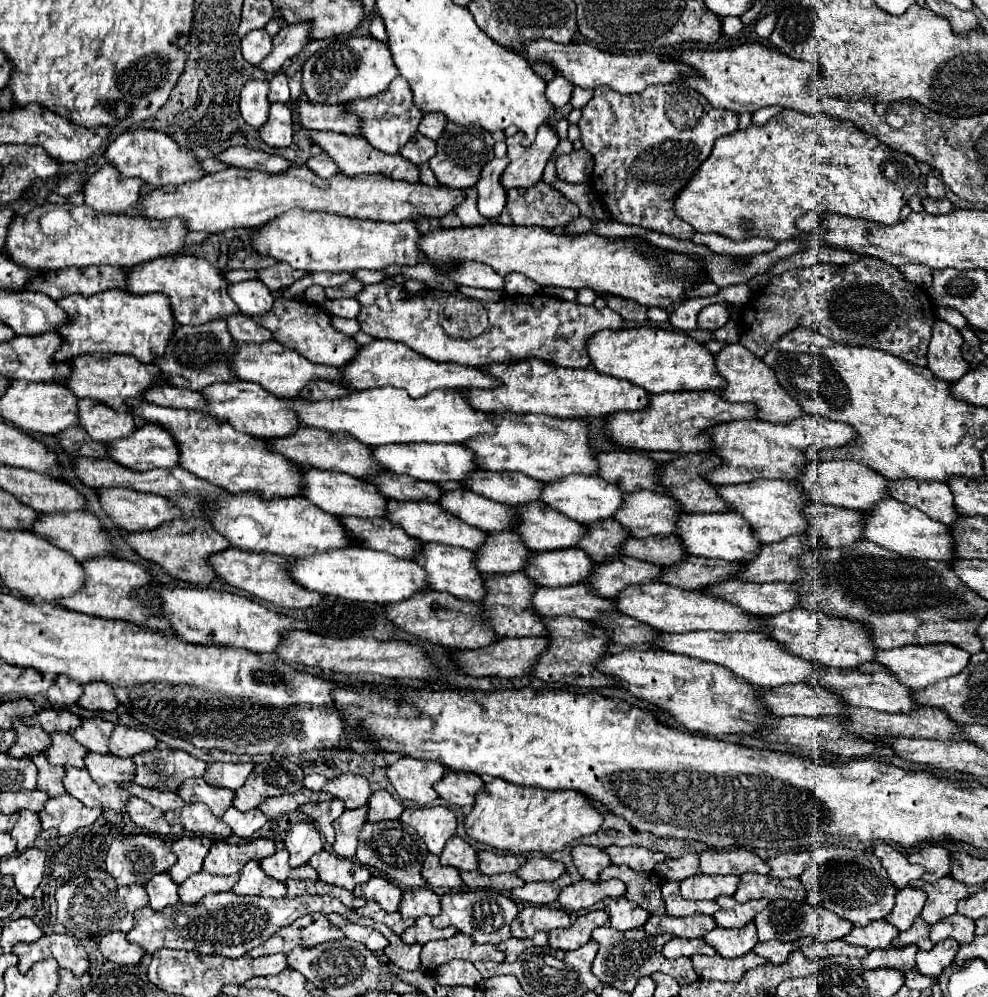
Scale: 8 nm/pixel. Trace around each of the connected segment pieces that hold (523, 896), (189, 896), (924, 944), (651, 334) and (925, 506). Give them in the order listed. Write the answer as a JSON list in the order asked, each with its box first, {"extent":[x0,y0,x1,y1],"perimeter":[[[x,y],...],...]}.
[{"extent":[511,873,573,905],"perimeter":[[[563,873],[559,879],[555,881],[543,881],[543,883],[525,883],[523,887],[517,887],[511,891],[511,897],[523,903],[531,903],[531,905],[551,905],[557,895],[561,893],[563,887],[571,885],[573,877],[569,873]]]},{"extent":[179,871,239,903],"perimeter":[[[199,871],[191,875],[185,883],[179,885],[179,897],[183,903],[197,903],[207,893],[229,891],[239,881],[239,875],[213,875],[207,871]]]},{"extent":[891,917,933,951],"perimeter":[[[917,917],[915,923],[907,931],[899,933],[899,937],[893,939],[891,945],[893,947],[905,947],[905,945],[911,945],[911,943],[917,945],[921,951],[931,951],[931,947],[933,947],[933,943],[929,941],[929,925],[923,923],[921,917]]]},{"extent":[587,327,725,395],"perimeter":[[[633,327],[619,331],[605,329],[587,339],[587,353],[597,371],[625,379],[651,395],[665,391],[721,391],[725,387],[723,379],[715,371],[715,355],[681,331],[665,331],[655,327]]]},{"extent":[887,479,959,525],"perimeter":[[[895,479],[887,481],[887,493],[909,507],[915,507],[935,521],[951,525],[959,515],[955,515],[955,505],[951,491],[941,481],[917,481],[917,479]]]}]

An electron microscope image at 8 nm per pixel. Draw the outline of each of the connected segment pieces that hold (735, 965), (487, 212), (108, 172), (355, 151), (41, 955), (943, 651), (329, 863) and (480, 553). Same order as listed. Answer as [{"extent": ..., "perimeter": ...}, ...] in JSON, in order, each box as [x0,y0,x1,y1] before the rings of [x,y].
[{"extent":[693,951,767,981],"perimeter":[[[749,951],[737,959],[725,959],[721,955],[707,957],[707,955],[693,955],[693,969],[701,979],[717,979],[717,981],[739,981],[749,969],[765,965],[767,959]]]},{"extent":[475,157,509,217],"perimeter":[[[501,157],[501,159],[493,159],[489,161],[481,175],[479,175],[479,181],[475,185],[477,193],[479,193],[479,199],[477,199],[477,209],[483,217],[499,217],[505,209],[505,201],[507,201],[507,191],[503,189],[501,185],[501,175],[505,171],[505,167],[509,165],[509,159],[507,157]]]},{"extent":[83,163,141,213],"perimeter":[[[105,163],[83,185],[85,205],[93,207],[95,211],[123,213],[125,209],[131,209],[139,203],[141,197],[139,189],[141,189],[139,177],[125,179],[119,175],[117,167]]]},{"extent":[309,131,419,183],"perimeter":[[[309,131],[309,139],[313,145],[319,145],[339,167],[341,173],[355,177],[361,173],[381,173],[393,179],[403,179],[409,183],[419,181],[419,167],[411,165],[411,161],[403,159],[399,153],[395,155],[383,155],[381,151],[375,151],[363,137],[359,135],[343,135],[343,133],[329,133],[329,131]]]},{"extent":[13,935,89,975],"perimeter":[[[45,935],[35,943],[17,943],[13,947],[13,953],[19,955],[19,971],[27,973],[33,963],[43,961],[47,957],[57,959],[59,967],[65,967],[69,971],[75,971],[75,975],[81,975],[89,969],[89,959],[85,947],[77,945],[75,939],[69,935]]]},{"extent":[875,645,969,689],"perimeter":[[[903,645],[889,651],[877,651],[875,663],[883,665],[901,685],[909,689],[921,689],[929,687],[931,683],[937,683],[939,679],[947,679],[963,671],[963,667],[969,663],[969,653],[955,647],[955,645]]]},{"extent":[309,851,371,889],"perimeter":[[[319,851],[313,855],[309,865],[319,873],[319,879],[331,885],[339,885],[345,889],[355,889],[361,883],[367,883],[371,879],[371,873],[353,859],[337,857],[329,851]]]},{"extent":[475,531,531,573],"perimeter":[[[489,531],[485,541],[479,545],[475,551],[475,567],[483,573],[511,573],[511,571],[521,571],[525,567],[525,557],[531,551],[523,545],[519,535],[513,531]]]}]

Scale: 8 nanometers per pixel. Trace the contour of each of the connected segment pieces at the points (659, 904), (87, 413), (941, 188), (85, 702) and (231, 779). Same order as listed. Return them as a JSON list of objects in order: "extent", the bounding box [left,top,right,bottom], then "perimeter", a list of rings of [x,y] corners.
[{"extent":[599,865,665,915],"perimeter":[[[609,865],[599,873],[601,881],[609,881],[609,879],[621,879],[627,885],[627,893],[625,897],[633,903],[637,903],[639,907],[643,907],[645,911],[649,911],[651,915],[665,915],[665,905],[661,899],[661,885],[663,879],[659,879],[659,875],[651,873],[637,873],[631,867],[617,867],[617,865]]]},{"extent":[77,399,135,443],"perimeter":[[[77,399],[77,419],[93,441],[107,443],[135,431],[135,421],[129,413],[113,411],[111,407],[103,407],[103,403],[95,403],[93,399]]]},{"extent":[925,173,945,199],"perimeter":[[[929,173],[929,175],[927,175],[925,189],[927,189],[927,195],[933,197],[933,199],[943,199],[943,197],[945,197],[945,185],[943,185],[941,179],[937,179],[935,173]]]},{"extent":[79,683,119,711],"perimeter":[[[87,683],[79,705],[89,711],[115,711],[119,707],[119,699],[107,683]]]},{"extent":[203,763,253,791],"perimeter":[[[209,763],[203,779],[213,787],[227,787],[235,791],[247,781],[253,767],[253,763]]]}]

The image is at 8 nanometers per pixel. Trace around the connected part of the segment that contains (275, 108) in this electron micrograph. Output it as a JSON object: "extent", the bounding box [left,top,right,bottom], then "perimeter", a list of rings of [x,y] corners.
{"extent":[259,103,293,147],"perimeter":[[[271,103],[269,119],[259,129],[259,137],[269,147],[289,147],[293,137],[293,121],[291,121],[291,109],[285,103]]]}

